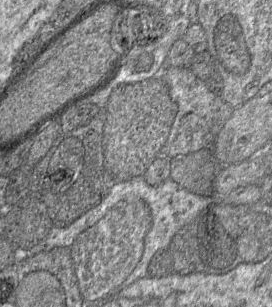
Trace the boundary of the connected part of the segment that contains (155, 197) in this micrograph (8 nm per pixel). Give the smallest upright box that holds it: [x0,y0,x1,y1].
[19,176,226,290]

